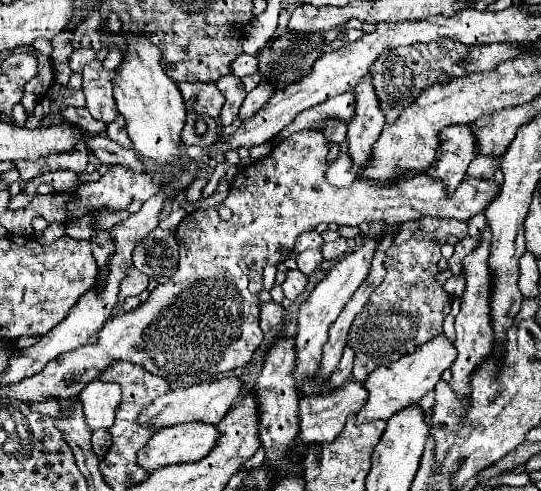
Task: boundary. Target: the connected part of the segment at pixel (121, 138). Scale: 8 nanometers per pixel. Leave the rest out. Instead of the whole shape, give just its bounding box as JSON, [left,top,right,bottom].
[106,115,132,147]

